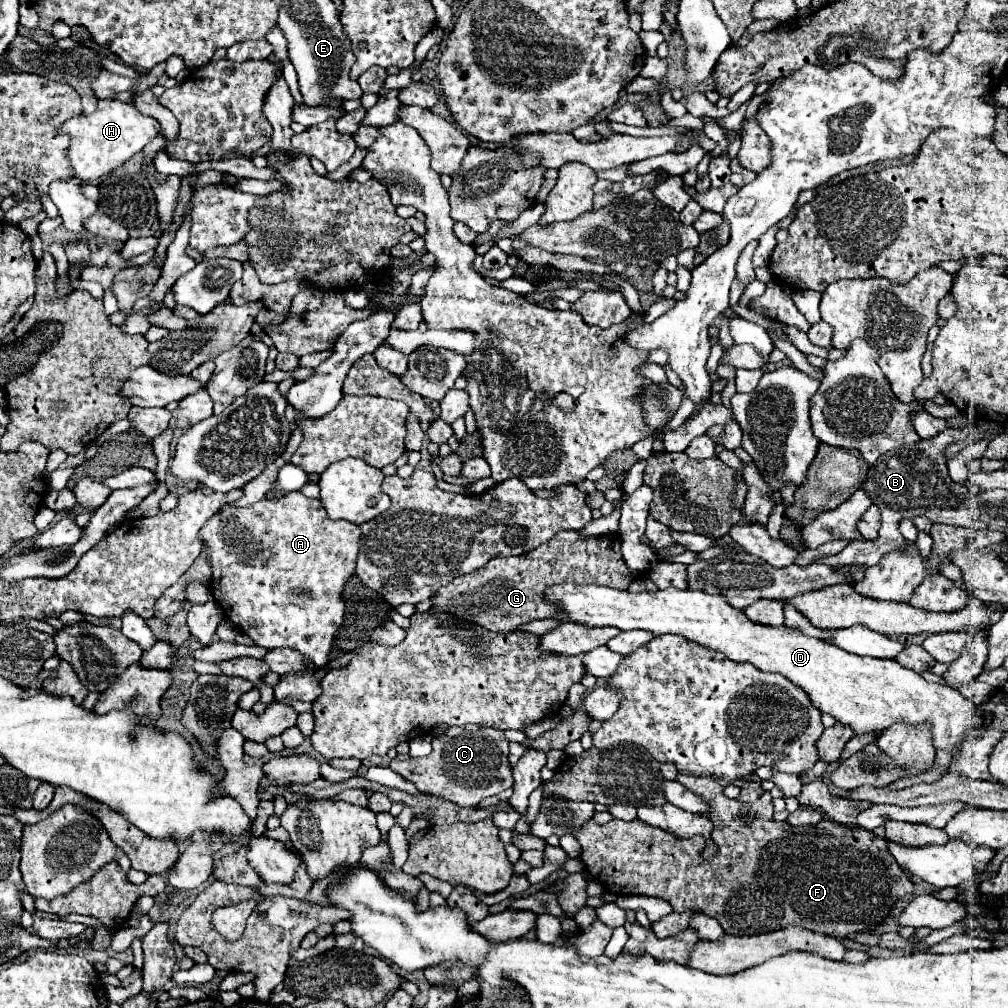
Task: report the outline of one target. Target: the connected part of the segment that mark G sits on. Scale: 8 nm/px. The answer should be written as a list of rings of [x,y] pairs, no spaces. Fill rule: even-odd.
[[[564,530],[552,536],[548,544],[540,544],[524,556],[496,558],[472,574],[456,576],[450,584],[442,586],[436,592],[434,608],[450,612],[494,632],[512,632],[532,620],[556,618],[560,616],[560,612],[556,612],[556,604],[548,604],[548,600],[544,600],[544,588],[576,582],[628,590],[634,580],[642,578],[642,574],[632,572],[626,566],[620,546],[622,538],[618,534],[584,536],[582,532]]]

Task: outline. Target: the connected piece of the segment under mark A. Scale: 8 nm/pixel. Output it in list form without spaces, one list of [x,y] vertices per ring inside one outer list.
[[[290,492],[282,498],[264,498],[246,508],[226,504],[204,524],[200,540],[212,568],[210,590],[216,602],[224,608],[226,618],[248,634],[254,644],[264,648],[296,648],[310,664],[310,670],[296,672],[296,676],[292,676],[292,672],[282,676],[274,686],[274,698],[278,702],[290,698],[312,704],[322,692],[316,676],[330,662],[332,640],[344,620],[346,604],[342,588],[356,570],[360,526],[346,520],[330,520],[320,500],[306,498],[302,492]]]

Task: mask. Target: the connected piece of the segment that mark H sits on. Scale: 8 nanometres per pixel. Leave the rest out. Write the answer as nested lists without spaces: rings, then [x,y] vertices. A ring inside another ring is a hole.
[[[104,98],[98,100],[94,114],[90,116],[80,114],[74,116],[72,120],[66,120],[60,126],[60,134],[70,136],[70,146],[66,150],[66,156],[70,160],[74,176],[84,182],[92,182],[96,178],[114,172],[130,156],[134,156],[150,140],[154,140],[158,136],[158,124],[156,120],[152,120],[152,116],[144,116],[132,102]]]

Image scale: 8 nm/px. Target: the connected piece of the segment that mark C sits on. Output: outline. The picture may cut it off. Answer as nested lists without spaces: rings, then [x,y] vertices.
[[[474,724],[452,726],[444,736],[432,738],[432,752],[424,758],[390,762],[390,768],[414,782],[424,794],[434,794],[460,806],[478,806],[482,800],[510,788],[510,742],[496,728],[480,728]]]

